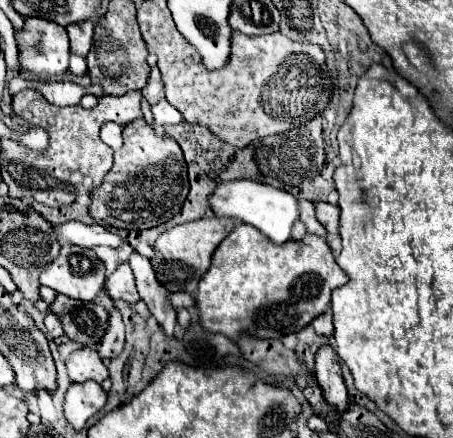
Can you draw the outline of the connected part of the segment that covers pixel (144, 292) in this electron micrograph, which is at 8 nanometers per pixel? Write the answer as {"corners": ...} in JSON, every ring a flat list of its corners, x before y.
{"corners":[[140,254,130,256,130,266,136,276,136,286,142,296,142,300,148,304,148,310,158,320,158,324,164,328,166,336,174,336,174,324,176,324,176,310,170,304,168,290,158,284,156,274,152,272,152,264,148,258]]}

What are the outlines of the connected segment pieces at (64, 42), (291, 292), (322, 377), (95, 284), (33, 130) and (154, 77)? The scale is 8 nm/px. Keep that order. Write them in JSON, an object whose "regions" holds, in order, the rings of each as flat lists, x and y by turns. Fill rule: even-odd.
{"regions":[[[26,18,24,30,16,32,20,50,20,64,34,74,34,78,50,78,68,70,70,46,68,34,60,24]],[[238,224,230,236,222,240,212,256,212,266,198,284,196,306,200,310,200,324,214,334,224,334,230,340,238,340,240,332,250,332,258,338,274,338,280,334,298,332,308,326,316,316,324,314,330,304,334,288,348,282,346,272,336,264,332,250,322,236,306,234,302,240,288,240,284,244,272,244,266,236,250,224]],[[322,346,316,354,316,380,322,388,324,400,328,400,328,404,334,404,338,412,344,412,344,408,348,408,348,394,342,380,338,356,332,346]],[[64,246,60,256,44,268,40,282,56,292,82,302,94,300,106,280,106,266,96,258,94,250,80,246]],[[30,126,30,132,20,134,18,142,24,144,26,148,30,148,30,150,42,152,48,146,48,134,40,126]],[[152,70,150,72,150,78,148,78,148,84,140,90,142,96,150,102,150,104,156,104,164,98,164,84,162,84,162,76,158,70]]]}

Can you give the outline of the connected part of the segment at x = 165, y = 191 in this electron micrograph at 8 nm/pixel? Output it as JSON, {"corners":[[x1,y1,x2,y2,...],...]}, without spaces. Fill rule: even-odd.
{"corners":[[136,118,128,122,124,126,122,138,124,138,124,146,118,152,114,152,112,170,108,172,104,184,98,186,92,194,90,216,108,228,116,228,114,224,120,222,124,216,136,222,138,228,134,230,146,230,146,228,154,228,158,224,168,222,172,216,180,212,186,200,186,194,190,190,186,164,184,164,180,146,168,134,158,136,144,118],[132,182,134,184,140,182,140,190,138,190,140,194,136,194,136,198,134,196,132,198,110,198,116,192,120,192,118,186,128,186]]}

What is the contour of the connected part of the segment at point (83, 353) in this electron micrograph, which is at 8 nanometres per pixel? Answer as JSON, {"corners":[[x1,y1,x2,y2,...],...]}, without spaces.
{"corners":[[80,348,72,352,66,358,66,368,68,368,68,376,72,382,86,382,86,380,102,382,108,378,108,370,102,358,92,348]]}

